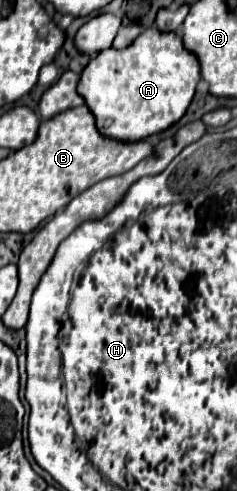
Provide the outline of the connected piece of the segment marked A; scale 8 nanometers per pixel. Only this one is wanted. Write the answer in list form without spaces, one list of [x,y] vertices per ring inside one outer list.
[[[156,27],[144,29],[126,49],[106,49],[96,53],[78,81],[78,93],[84,97],[88,109],[96,117],[96,127],[102,135],[120,141],[138,141],[156,135],[176,123],[188,109],[196,85],[200,81],[200,61],[188,51],[178,33],[164,33]]]

